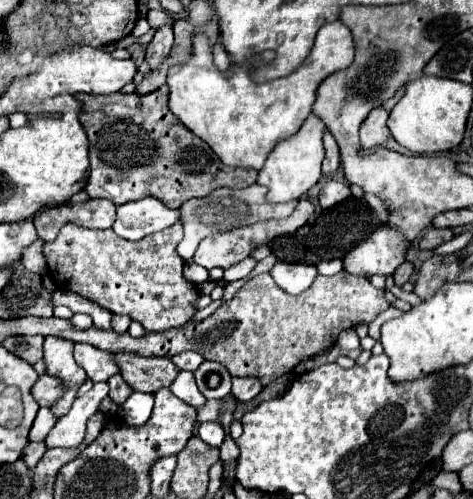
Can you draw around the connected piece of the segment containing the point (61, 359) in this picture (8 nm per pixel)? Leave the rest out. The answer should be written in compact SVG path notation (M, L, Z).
M56 336L44 338L46 374L60 378L68 386L66 394L52 406L52 412L58 418L68 414L78 386L86 382L86 372L76 364L76 360L72 356L72 350L74 350L74 342L70 342L70 340L62 340L62 338L56 338Z

